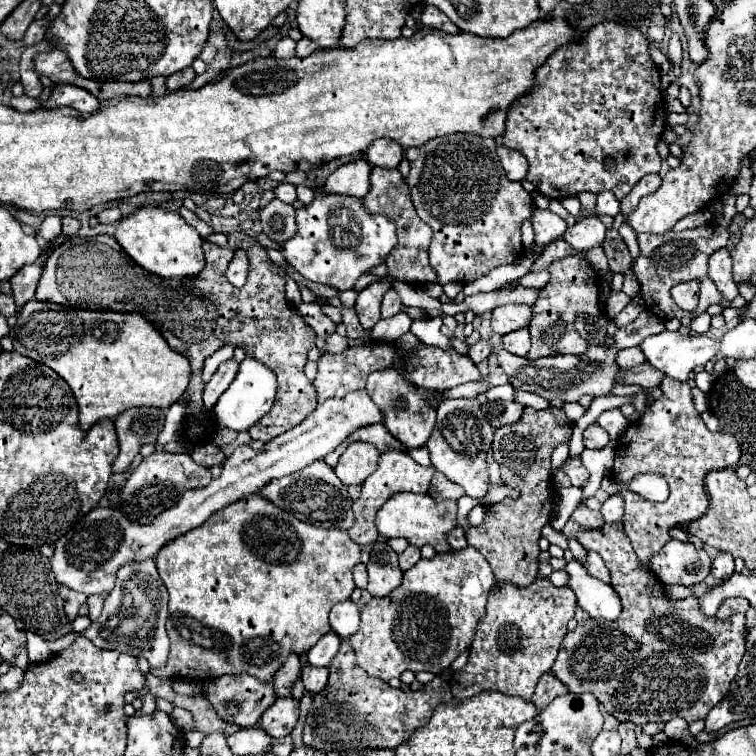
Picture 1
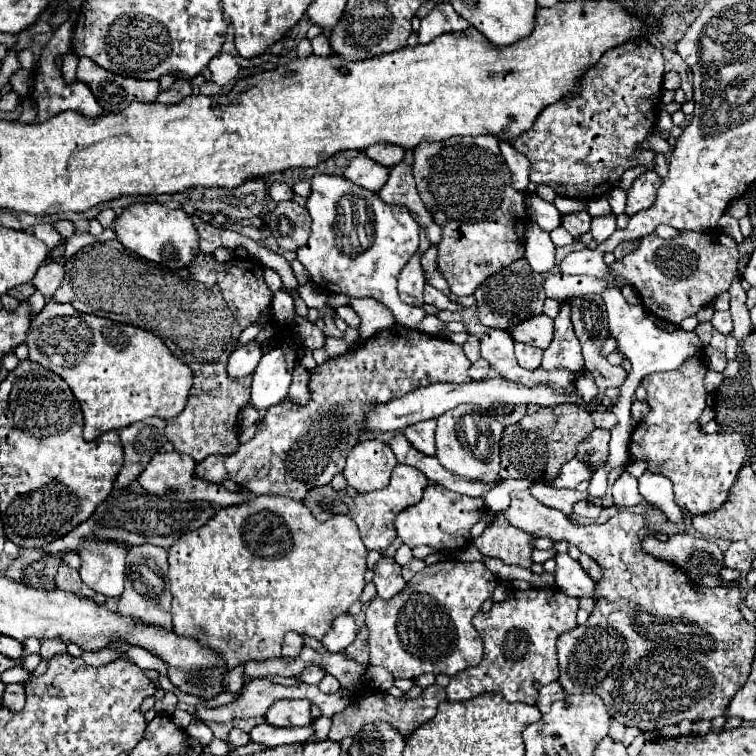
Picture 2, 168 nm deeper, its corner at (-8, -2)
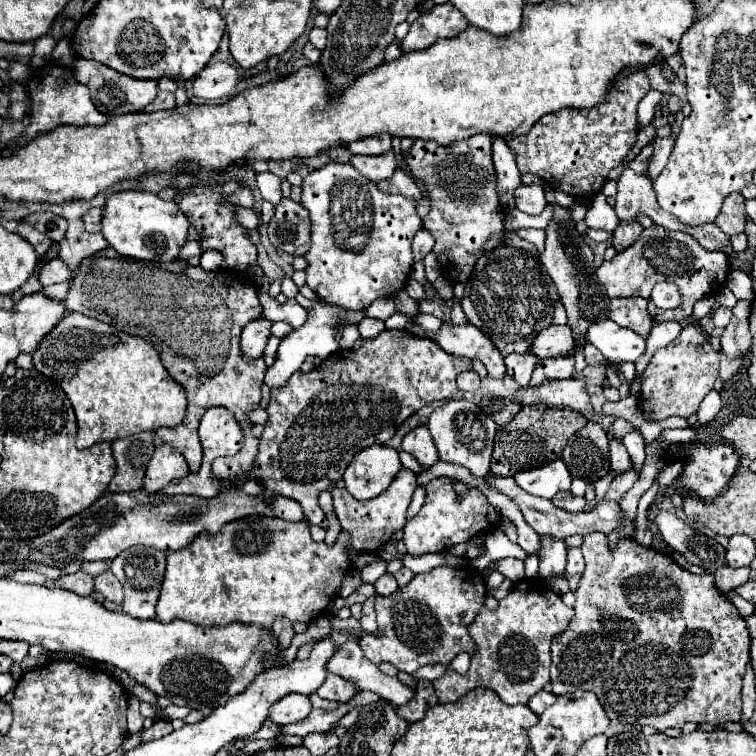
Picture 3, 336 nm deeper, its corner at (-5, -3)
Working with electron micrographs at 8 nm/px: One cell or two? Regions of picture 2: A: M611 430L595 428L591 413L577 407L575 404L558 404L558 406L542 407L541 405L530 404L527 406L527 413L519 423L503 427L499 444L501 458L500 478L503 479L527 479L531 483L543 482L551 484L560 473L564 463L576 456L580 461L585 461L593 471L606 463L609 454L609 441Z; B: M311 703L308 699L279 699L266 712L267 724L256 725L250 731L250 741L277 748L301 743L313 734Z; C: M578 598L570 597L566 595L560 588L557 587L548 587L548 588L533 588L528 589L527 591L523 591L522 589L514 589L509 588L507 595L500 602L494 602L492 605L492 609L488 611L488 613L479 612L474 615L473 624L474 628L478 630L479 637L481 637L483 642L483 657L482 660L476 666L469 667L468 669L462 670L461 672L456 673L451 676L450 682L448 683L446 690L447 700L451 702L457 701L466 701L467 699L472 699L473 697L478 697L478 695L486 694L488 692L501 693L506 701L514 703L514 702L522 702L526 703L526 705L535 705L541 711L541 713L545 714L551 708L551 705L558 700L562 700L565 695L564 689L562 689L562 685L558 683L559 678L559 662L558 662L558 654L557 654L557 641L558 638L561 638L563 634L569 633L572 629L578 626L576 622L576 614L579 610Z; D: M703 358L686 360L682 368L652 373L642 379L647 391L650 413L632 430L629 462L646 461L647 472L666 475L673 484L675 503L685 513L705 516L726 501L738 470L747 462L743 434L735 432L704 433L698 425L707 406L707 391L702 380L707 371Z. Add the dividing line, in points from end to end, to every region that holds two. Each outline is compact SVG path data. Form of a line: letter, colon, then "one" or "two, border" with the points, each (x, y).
A: two, border (595, 428), (577, 446), (575, 455)
B: two, border (267, 724), (273, 724), (278, 727), (296, 727), (310, 724)
C: two, border (557, 681), (549, 682), (538, 691), (535, 704)
D: one

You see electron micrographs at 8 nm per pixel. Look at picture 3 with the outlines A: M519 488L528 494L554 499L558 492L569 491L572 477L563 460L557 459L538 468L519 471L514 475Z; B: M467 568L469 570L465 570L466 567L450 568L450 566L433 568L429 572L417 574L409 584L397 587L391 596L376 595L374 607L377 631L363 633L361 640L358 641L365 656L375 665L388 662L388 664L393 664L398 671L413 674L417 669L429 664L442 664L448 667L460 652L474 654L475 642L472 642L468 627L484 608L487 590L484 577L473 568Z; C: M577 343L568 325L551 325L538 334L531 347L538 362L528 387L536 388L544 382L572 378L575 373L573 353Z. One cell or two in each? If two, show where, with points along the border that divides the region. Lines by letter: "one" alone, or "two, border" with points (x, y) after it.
A: one
B: one
C: two, border (572, 355), (542, 357), (538, 359)

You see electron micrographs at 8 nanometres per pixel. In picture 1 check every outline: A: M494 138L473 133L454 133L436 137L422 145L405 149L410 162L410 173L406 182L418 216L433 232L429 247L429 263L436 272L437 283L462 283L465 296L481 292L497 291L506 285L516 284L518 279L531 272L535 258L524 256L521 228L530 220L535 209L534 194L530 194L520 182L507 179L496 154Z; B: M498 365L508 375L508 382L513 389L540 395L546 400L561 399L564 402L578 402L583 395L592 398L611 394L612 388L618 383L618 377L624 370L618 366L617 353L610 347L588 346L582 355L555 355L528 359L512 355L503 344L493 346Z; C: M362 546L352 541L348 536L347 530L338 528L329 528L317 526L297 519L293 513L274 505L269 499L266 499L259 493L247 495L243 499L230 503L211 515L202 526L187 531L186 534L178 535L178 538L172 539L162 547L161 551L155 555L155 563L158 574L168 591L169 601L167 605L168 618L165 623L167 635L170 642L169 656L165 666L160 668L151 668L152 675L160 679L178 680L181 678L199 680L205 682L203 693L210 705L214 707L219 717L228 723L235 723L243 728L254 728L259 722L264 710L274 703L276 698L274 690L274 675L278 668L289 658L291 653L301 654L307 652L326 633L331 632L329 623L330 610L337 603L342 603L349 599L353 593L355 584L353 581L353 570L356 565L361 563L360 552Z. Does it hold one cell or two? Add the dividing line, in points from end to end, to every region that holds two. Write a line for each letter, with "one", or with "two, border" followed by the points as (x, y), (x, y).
A: two, border (523, 256), (511, 263), (494, 267), (485, 275), (475, 278), (464, 285)
B: one
C: two, border (272, 678), (263, 681), (251, 674), (229, 673), (222, 674), (205, 682)

